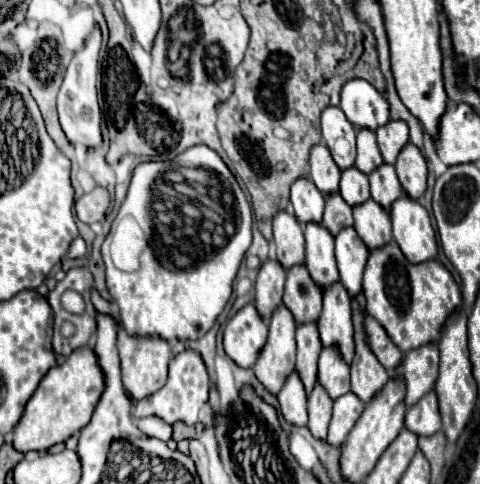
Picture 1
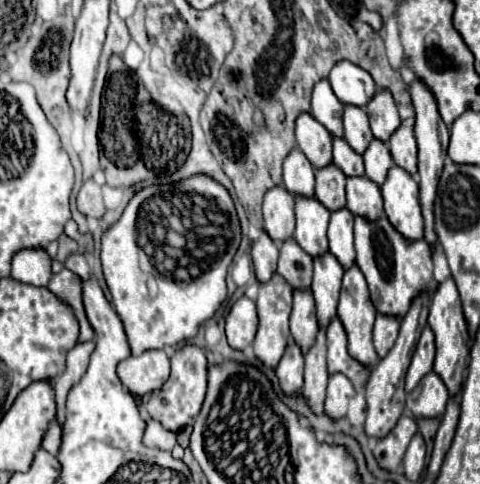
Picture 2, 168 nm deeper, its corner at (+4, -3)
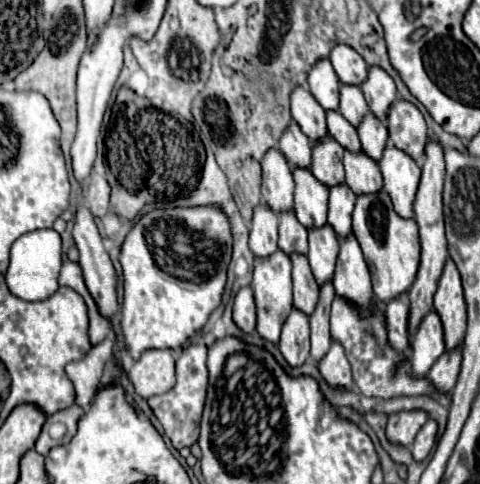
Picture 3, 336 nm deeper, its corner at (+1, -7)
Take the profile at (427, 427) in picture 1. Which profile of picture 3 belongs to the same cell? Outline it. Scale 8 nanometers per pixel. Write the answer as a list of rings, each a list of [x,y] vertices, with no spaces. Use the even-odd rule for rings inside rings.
[[[462,347],[444,353],[434,367],[428,371],[426,379],[432,383],[432,387],[436,389],[438,395],[446,395],[454,389],[456,385],[456,377],[460,371],[460,361],[462,361]]]

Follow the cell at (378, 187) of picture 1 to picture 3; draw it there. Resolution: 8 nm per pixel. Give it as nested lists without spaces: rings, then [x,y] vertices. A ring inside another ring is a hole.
[[[366,115],[366,119],[362,119],[360,127],[358,127],[358,137],[362,143],[362,151],[374,159],[380,161],[382,153],[388,145],[388,129],[386,129],[386,121],[374,119],[374,115]]]

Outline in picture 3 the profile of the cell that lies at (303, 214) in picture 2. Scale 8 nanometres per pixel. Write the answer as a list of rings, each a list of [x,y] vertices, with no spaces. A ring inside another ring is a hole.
[[[294,169],[294,213],[298,221],[306,229],[316,229],[326,225],[326,213],[328,213],[328,191],[318,183],[312,175],[312,171],[306,169]]]

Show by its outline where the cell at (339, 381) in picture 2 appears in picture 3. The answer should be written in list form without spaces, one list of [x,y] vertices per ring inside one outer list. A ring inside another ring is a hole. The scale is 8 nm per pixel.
[[[332,341],[332,347],[326,353],[326,357],[318,363],[318,369],[320,369],[322,377],[324,377],[324,381],[332,389],[342,389],[342,391],[352,391],[354,389],[354,381],[352,381],[352,373],[350,373],[350,363],[348,363],[340,343]]]

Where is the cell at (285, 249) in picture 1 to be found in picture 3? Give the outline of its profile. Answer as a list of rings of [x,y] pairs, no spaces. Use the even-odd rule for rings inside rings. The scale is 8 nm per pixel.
[[[270,149],[262,159],[262,203],[274,213],[294,209],[294,177],[284,155]]]

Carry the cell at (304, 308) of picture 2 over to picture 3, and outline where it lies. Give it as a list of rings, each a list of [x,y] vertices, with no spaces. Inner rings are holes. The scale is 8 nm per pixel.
[[[292,255],[292,279],[294,279],[294,307],[310,317],[318,305],[320,287],[310,271],[306,257]]]

